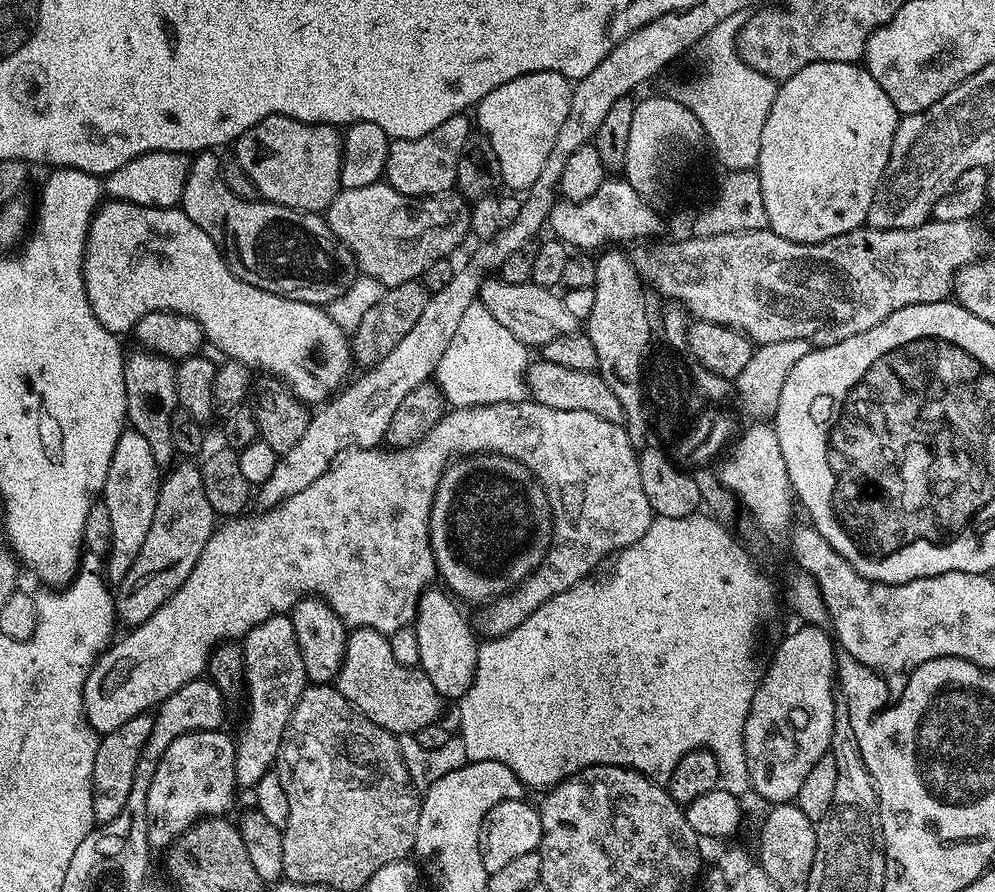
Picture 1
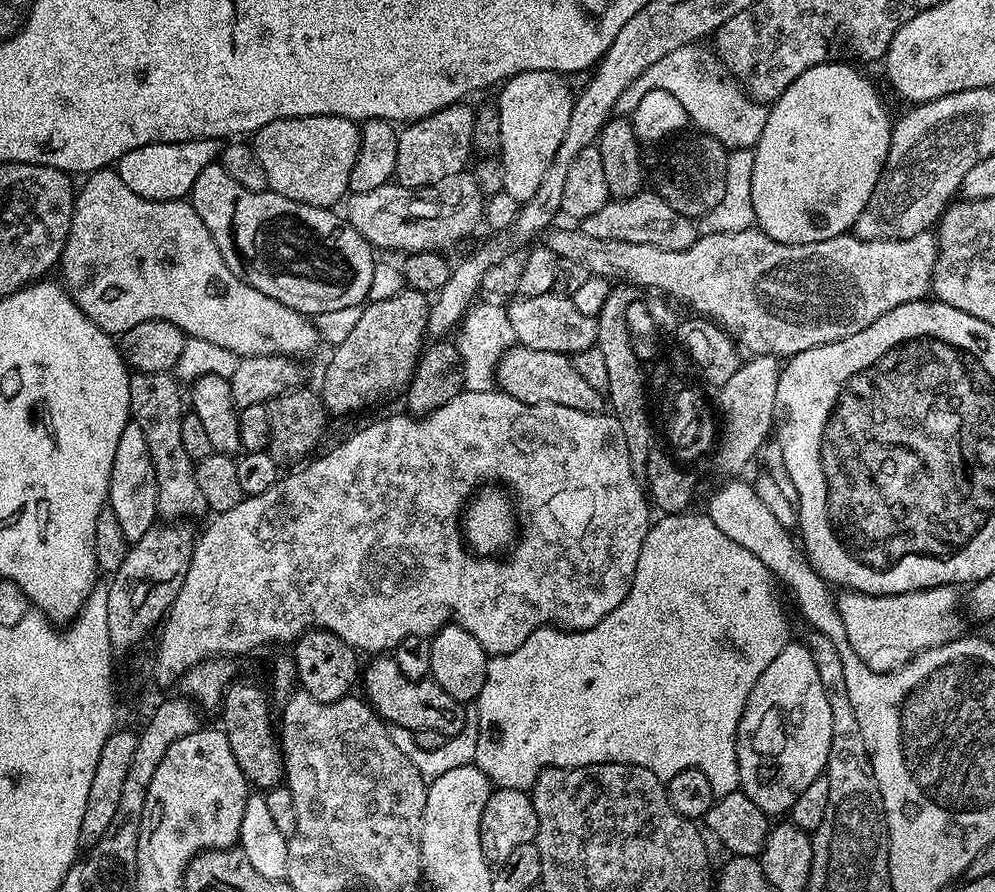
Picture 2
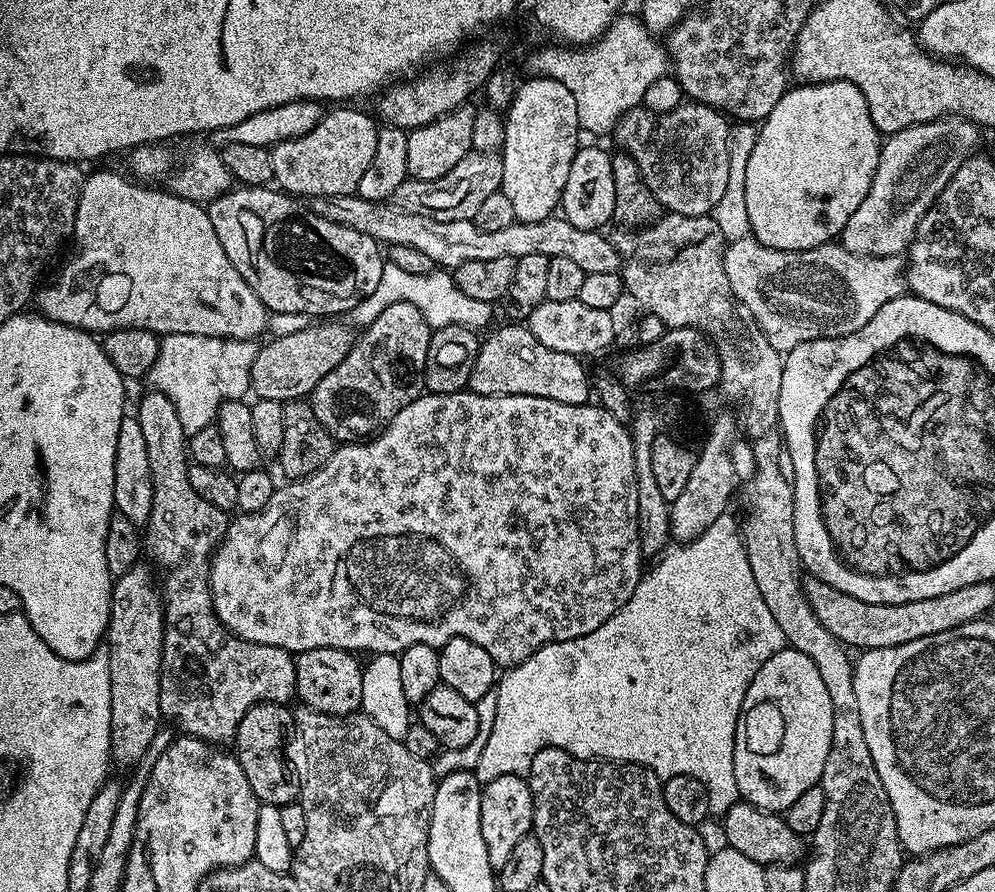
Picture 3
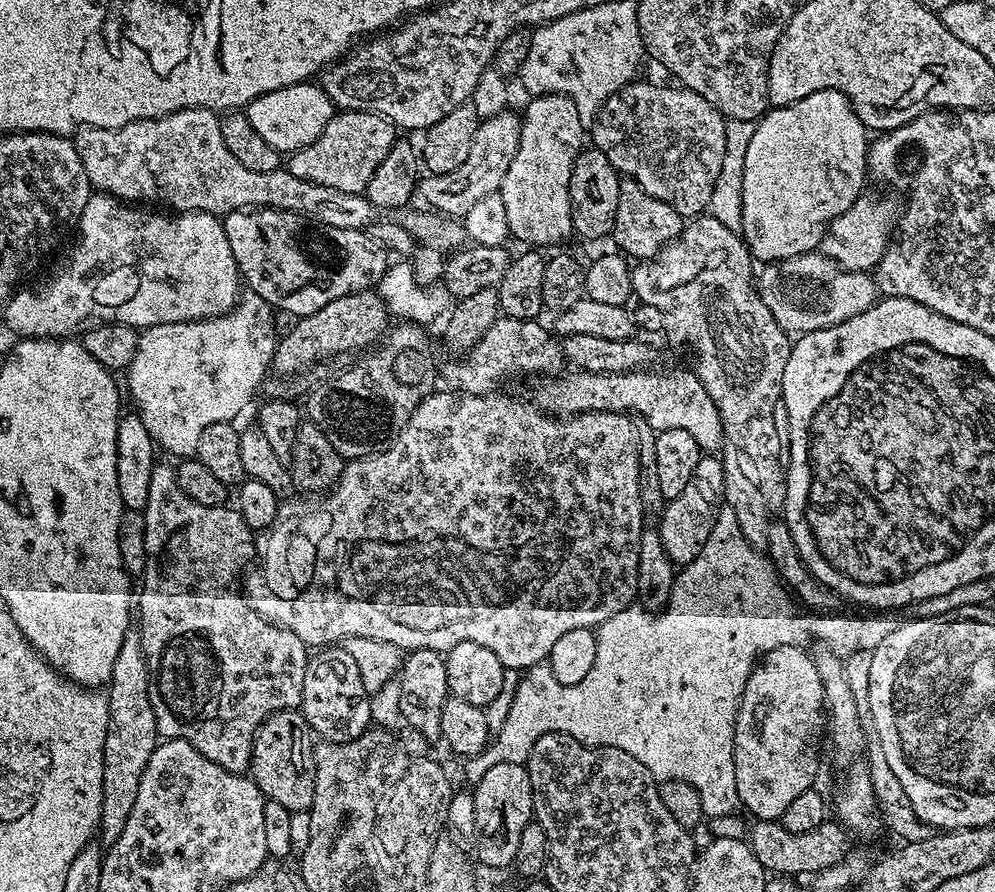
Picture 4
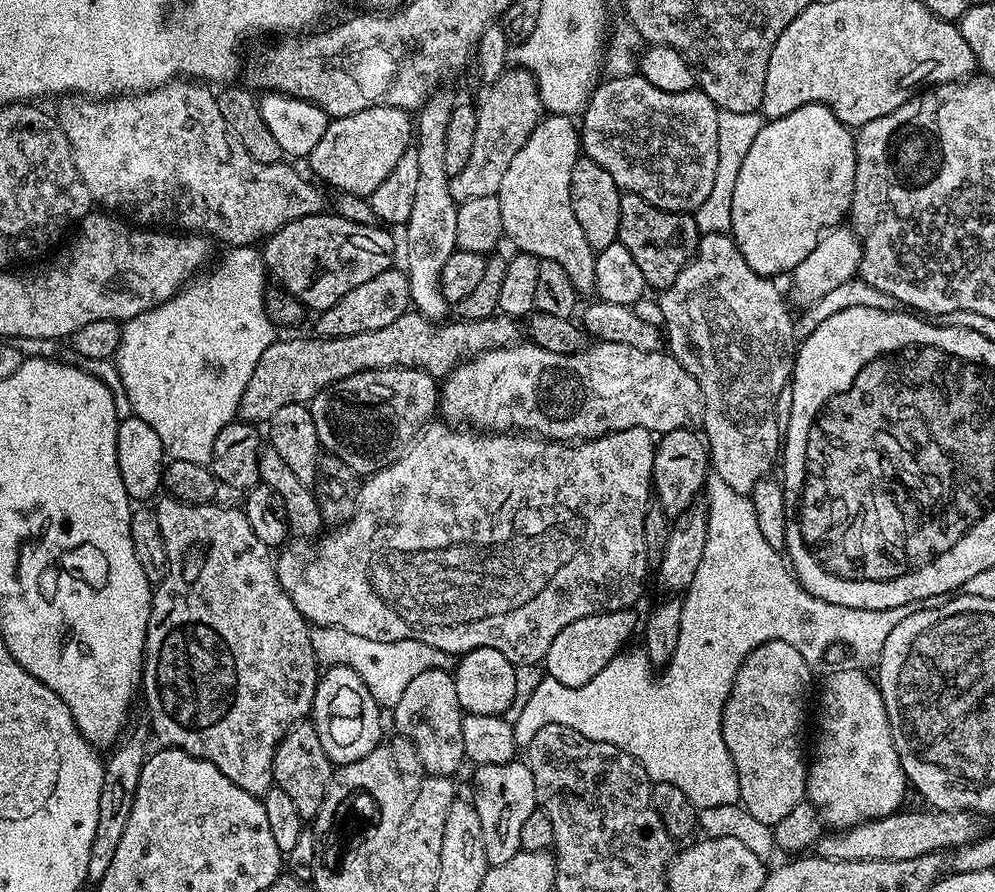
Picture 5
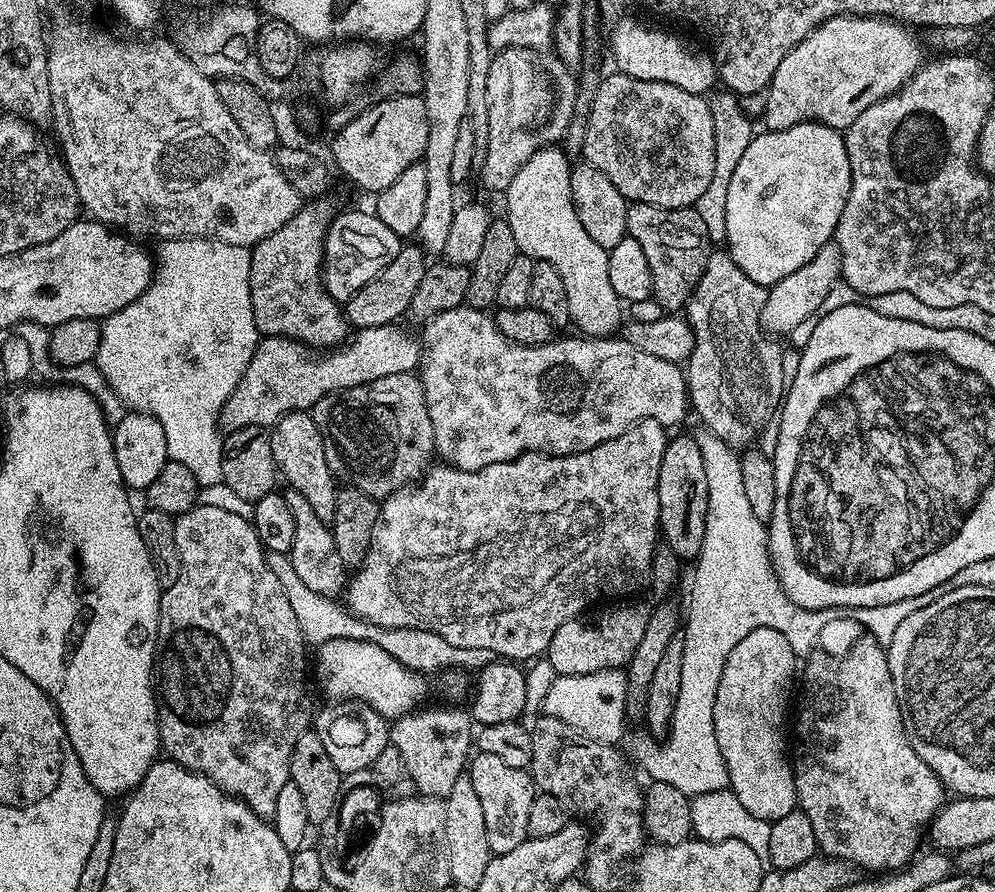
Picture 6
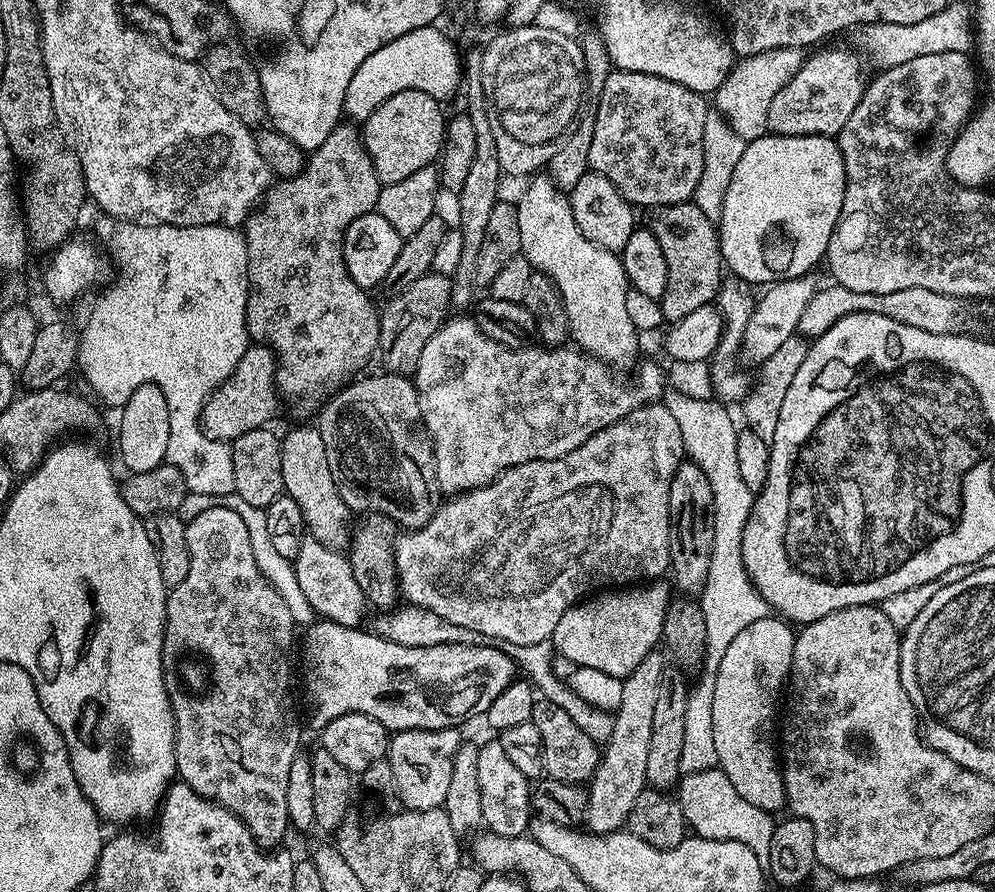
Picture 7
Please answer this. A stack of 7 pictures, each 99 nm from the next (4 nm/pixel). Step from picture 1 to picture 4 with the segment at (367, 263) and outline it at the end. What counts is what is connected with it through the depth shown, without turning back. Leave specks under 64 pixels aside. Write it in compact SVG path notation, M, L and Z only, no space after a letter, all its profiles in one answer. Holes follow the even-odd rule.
M492 117L481 119L474 134L474 143L470 145L470 158L466 158L466 162L462 162L462 166L458 166L458 170L450 174L425 175L425 180L423 177L419 181L418 196L428 203L425 205L429 209L453 218L464 217L466 210L470 210L470 206L474 206L478 198L486 198L486 194L499 192L503 182L500 179L500 168L504 168L504 164L510 164L518 150L519 141L512 140L512 120L504 120L504 140L500 140L500 120L492 124Z

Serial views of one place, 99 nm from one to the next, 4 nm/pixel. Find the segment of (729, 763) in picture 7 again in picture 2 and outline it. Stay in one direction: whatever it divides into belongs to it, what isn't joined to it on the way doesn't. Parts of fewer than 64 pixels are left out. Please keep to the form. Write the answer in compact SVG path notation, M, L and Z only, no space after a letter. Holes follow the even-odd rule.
M802 642L785 643L782 654L762 670L762 678L754 682L754 690L750 690L750 698L746 698L746 706L736 731L736 753L738 754L738 770L740 771L740 788L769 817L776 818L779 812L791 813L794 802L798 802L798 794L806 790L814 778L825 775L830 754L830 702L826 702L826 690L822 690L822 682L818 675L818 666L814 662L814 654Z

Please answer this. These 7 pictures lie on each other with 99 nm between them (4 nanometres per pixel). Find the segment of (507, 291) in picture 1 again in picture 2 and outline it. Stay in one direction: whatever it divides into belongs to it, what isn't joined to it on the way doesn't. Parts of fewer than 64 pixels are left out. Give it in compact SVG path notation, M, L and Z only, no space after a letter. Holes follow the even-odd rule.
M553 291L541 296L520 296L513 299L507 305L507 309L510 326L514 326L516 344L525 344L534 350L550 350L565 354L575 354L596 346L596 317L581 314L578 306L574 306L572 299L567 296L557 296Z

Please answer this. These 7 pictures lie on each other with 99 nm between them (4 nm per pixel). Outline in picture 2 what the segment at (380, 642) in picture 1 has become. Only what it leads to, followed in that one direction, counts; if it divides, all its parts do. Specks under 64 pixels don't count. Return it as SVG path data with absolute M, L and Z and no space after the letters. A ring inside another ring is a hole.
M380 654L368 664L368 669L363 669L362 684L364 680L364 692L369 704L389 725L406 727L411 730L442 730L447 738L458 734L464 724L464 707L461 701L450 698L442 686L438 686L435 680L425 678L423 680L411 680L398 670L395 659L388 654Z

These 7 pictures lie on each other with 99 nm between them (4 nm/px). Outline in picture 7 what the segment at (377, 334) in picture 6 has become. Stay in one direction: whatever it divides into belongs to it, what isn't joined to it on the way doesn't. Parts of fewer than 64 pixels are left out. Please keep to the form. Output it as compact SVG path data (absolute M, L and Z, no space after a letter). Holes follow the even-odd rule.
M256 342L242 354L242 362L238 362L234 374L208 396L200 415L200 425L205 436L231 442L250 430L265 427L279 404L282 400L276 387L276 353L267 343Z

